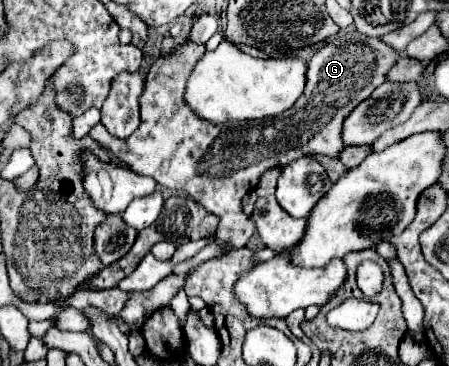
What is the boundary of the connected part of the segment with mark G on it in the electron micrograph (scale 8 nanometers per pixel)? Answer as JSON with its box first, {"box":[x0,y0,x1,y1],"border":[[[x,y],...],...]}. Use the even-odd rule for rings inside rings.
{"box":[90,30,400,252],"border":[[[358,30],[348,32],[344,36],[338,36],[330,40],[324,48],[320,48],[312,60],[308,62],[308,82],[304,94],[298,98],[294,108],[282,112],[282,116],[258,120],[258,122],[226,122],[226,124],[214,124],[204,118],[200,118],[186,102],[184,102],[184,90],[186,82],[190,78],[192,68],[196,62],[204,56],[206,46],[184,42],[182,46],[174,48],[172,52],[160,56],[146,74],[146,90],[140,98],[140,128],[126,140],[120,140],[116,136],[110,136],[102,122],[98,122],[90,130],[90,138],[106,146],[114,152],[114,156],[122,162],[126,162],[134,172],[152,176],[158,184],[162,184],[168,190],[188,194],[198,204],[202,204],[208,212],[216,214],[220,218],[218,230],[216,230],[216,242],[226,242],[226,252],[230,248],[240,248],[250,242],[250,236],[254,234],[254,224],[248,220],[248,216],[242,212],[242,196],[256,188],[260,176],[270,168],[284,168],[290,160],[296,160],[298,156],[308,154],[322,154],[330,158],[338,158],[344,142],[342,142],[342,122],[346,116],[362,102],[366,100],[374,88],[378,88],[382,82],[386,82],[388,70],[400,60],[400,54],[382,42],[380,38],[372,38],[366,34],[360,34]]]}

